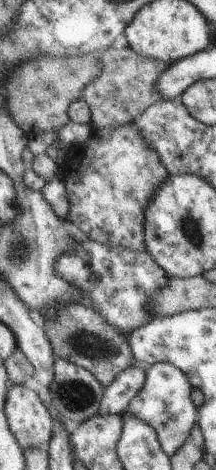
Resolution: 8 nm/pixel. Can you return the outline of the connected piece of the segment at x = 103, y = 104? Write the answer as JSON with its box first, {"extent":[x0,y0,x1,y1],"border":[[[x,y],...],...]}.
{"extent":[82,34,171,128],"border":[[[121,34],[116,42],[101,53],[104,70],[82,93],[92,109],[92,127],[116,128],[136,122],[154,103],[167,98],[156,89],[156,81],[171,64],[139,55],[129,44],[128,36]]]}

